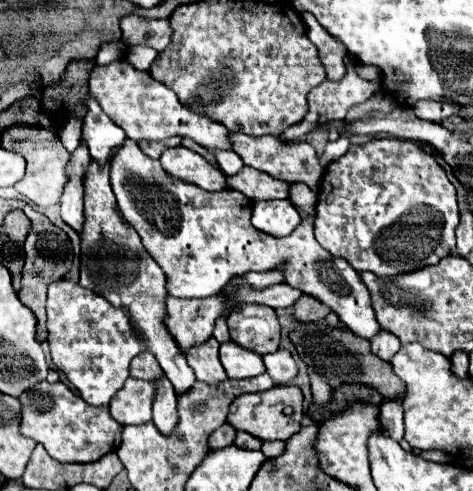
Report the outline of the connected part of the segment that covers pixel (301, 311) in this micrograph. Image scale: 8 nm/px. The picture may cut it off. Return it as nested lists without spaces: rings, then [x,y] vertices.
[[[302,294],[300,300],[294,304],[294,318],[300,322],[320,322],[328,314],[330,314],[330,308],[308,294]]]

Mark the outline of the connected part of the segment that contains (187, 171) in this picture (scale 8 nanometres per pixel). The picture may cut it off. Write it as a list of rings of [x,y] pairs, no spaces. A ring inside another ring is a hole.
[[[184,146],[168,148],[162,154],[160,162],[170,176],[196,184],[202,190],[218,192],[218,190],[226,188],[226,174],[222,170],[216,170],[214,166],[210,166],[200,154],[184,148]]]

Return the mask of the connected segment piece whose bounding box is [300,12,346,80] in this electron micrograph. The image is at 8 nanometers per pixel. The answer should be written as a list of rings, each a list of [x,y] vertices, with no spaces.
[[[306,12],[300,18],[302,18],[304,26],[306,26],[306,36],[318,48],[318,54],[320,54],[320,60],[322,60],[322,64],[326,68],[328,80],[340,80],[342,74],[346,72],[346,66],[344,66],[346,48],[338,40],[328,36],[328,32],[324,32],[324,28],[320,28],[320,24],[316,22],[316,18],[312,14]]]

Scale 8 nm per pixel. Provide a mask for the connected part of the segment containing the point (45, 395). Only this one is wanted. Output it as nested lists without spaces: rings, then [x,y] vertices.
[[[62,382],[36,384],[30,392],[20,396],[22,424],[20,432],[26,438],[40,442],[46,452],[58,462],[96,462],[104,454],[118,450],[122,424],[116,422],[106,406],[88,406],[76,392]]]

